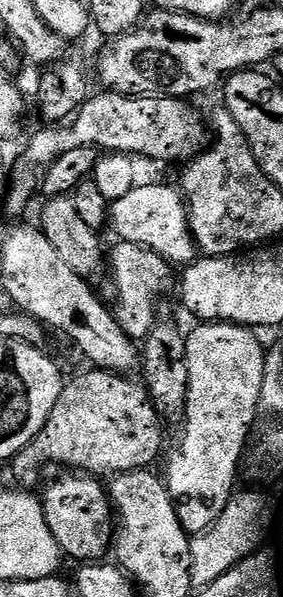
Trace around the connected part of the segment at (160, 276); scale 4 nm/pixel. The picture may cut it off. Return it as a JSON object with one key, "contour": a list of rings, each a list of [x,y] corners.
{"contour":[[[118,241],[116,245],[113,254],[111,250],[107,258],[111,278],[113,274],[113,286],[117,289],[115,317],[117,323],[130,338],[141,340],[158,321],[157,301],[160,300],[161,293],[168,288],[174,271],[171,269],[170,263],[163,260],[163,256],[151,252],[145,246],[122,241]]]}

